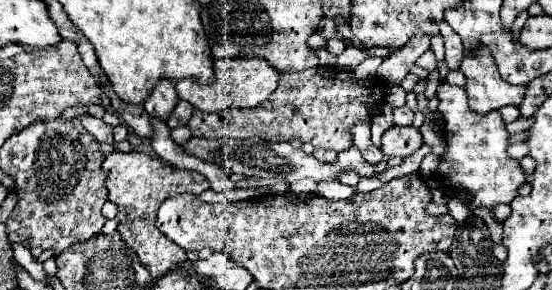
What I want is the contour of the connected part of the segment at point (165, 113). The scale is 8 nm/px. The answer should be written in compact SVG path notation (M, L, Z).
M161 79L147 95L145 99L145 109L153 117L163 117L167 119L177 105L179 97L175 93L175 81L173 79Z

